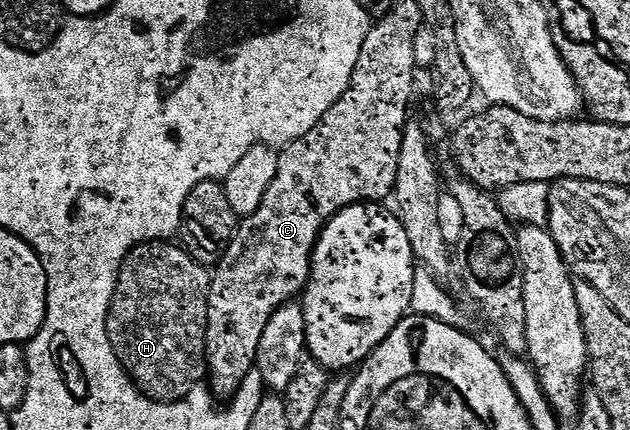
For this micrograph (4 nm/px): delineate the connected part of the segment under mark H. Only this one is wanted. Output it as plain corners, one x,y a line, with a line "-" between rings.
160,241
157,243
142,243
137,245
125,257
125,261
119,270
117,277
117,285
113,293
113,301
111,308
107,314
107,332
109,333
109,341
113,345
113,353
117,353
117,361
121,361
121,365
127,371
127,376
135,382
136,387
143,395
147,395
153,401
158,403
176,403
181,401
197,386
200,386
208,378
207,363
207,345
206,330
209,329
209,297
212,280
212,272
208,270
204,264
195,258
190,250
187,251
183,247
178,247
175,241

